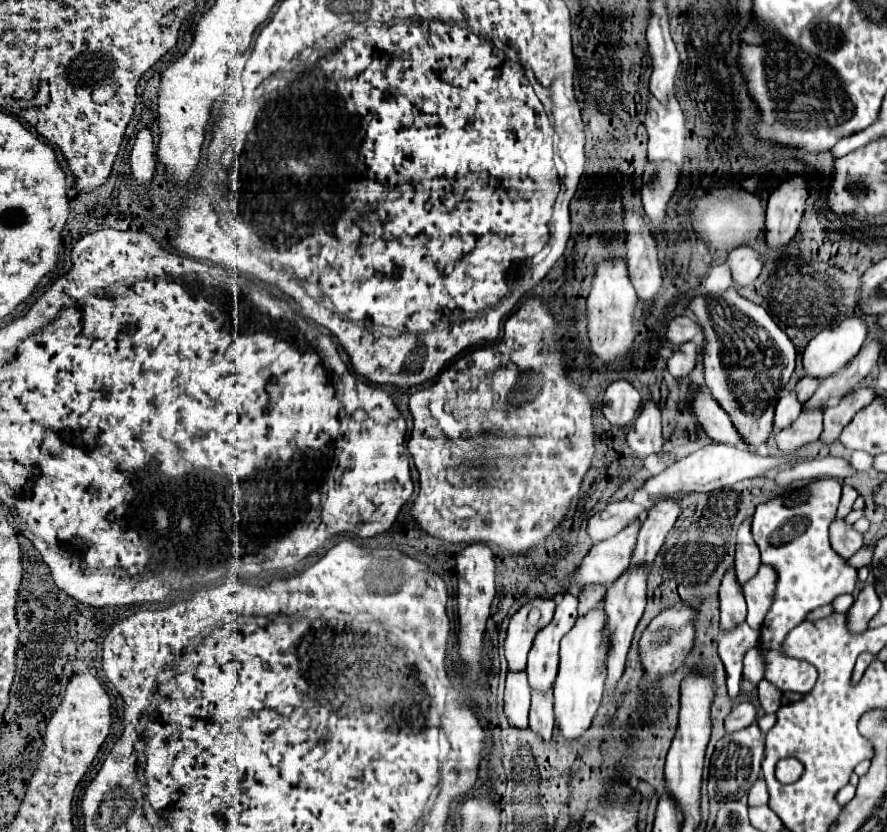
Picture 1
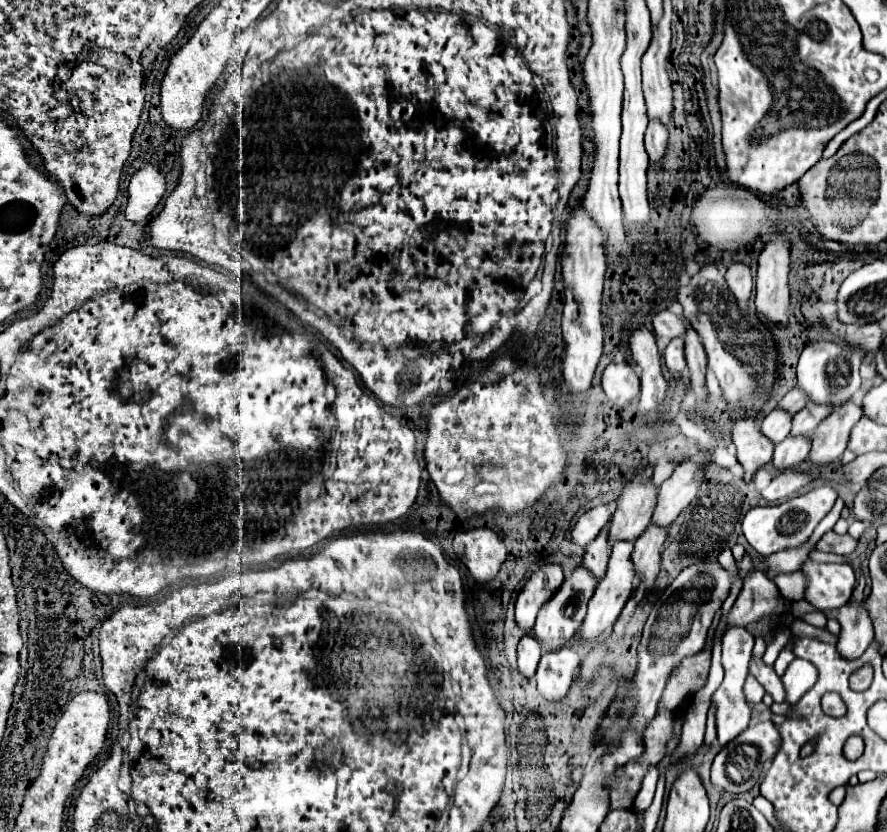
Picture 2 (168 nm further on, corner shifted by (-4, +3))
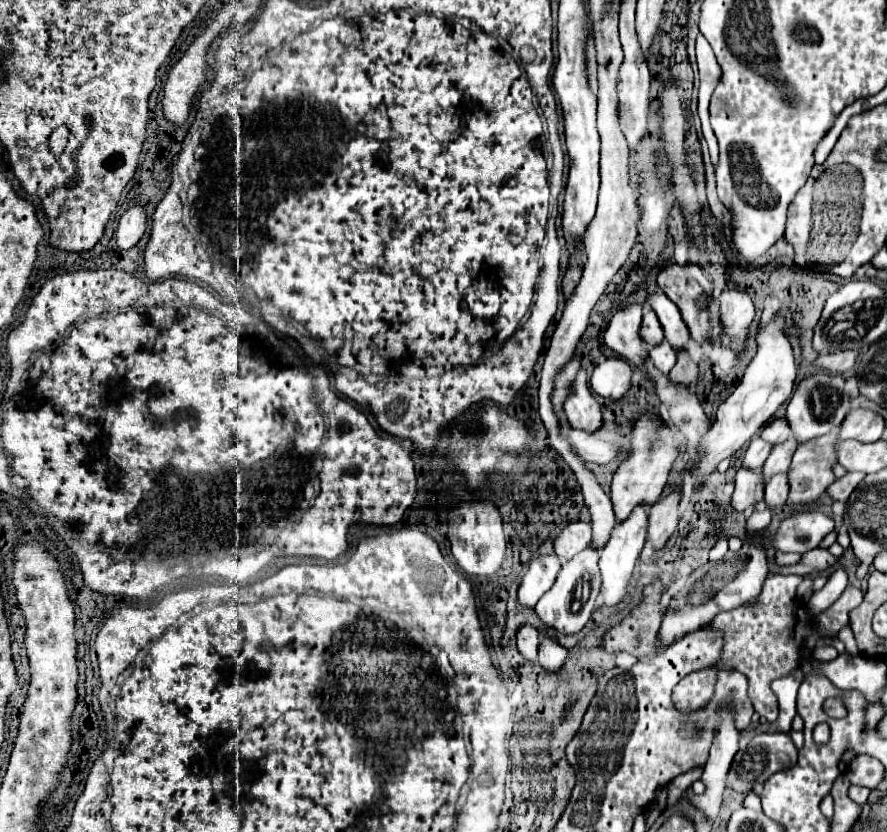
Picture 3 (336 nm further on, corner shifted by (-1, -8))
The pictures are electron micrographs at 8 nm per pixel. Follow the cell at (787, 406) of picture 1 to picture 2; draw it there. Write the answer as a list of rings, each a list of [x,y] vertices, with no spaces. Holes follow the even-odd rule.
[[[774,409],[768,417],[764,417],[760,431],[764,437],[768,437],[776,445],[788,437],[790,427],[792,427],[792,415],[788,415],[786,411]]]

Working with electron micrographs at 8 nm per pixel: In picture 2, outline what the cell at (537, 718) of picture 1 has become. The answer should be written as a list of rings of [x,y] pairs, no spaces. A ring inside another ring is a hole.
[[[570,647],[544,653],[536,669],[538,691],[552,701],[562,699],[574,681],[574,671],[578,665],[580,657]]]

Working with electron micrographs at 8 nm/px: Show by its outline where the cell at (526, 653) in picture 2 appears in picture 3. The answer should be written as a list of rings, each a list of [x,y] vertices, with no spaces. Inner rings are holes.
[[[521,626],[517,632],[517,650],[519,654],[529,660],[535,662],[537,660],[537,648],[539,648],[539,632],[533,626]]]

